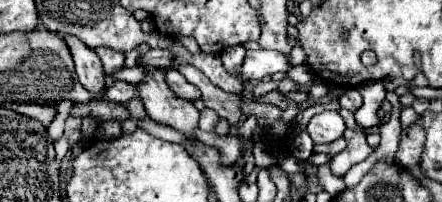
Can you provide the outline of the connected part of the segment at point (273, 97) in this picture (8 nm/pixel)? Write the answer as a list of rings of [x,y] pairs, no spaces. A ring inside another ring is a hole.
[[[273,90],[261,98],[254,98],[254,99],[259,100],[260,102],[267,102],[273,104],[281,108],[282,110],[287,109],[287,102],[285,101],[284,95],[279,93],[278,90]]]

